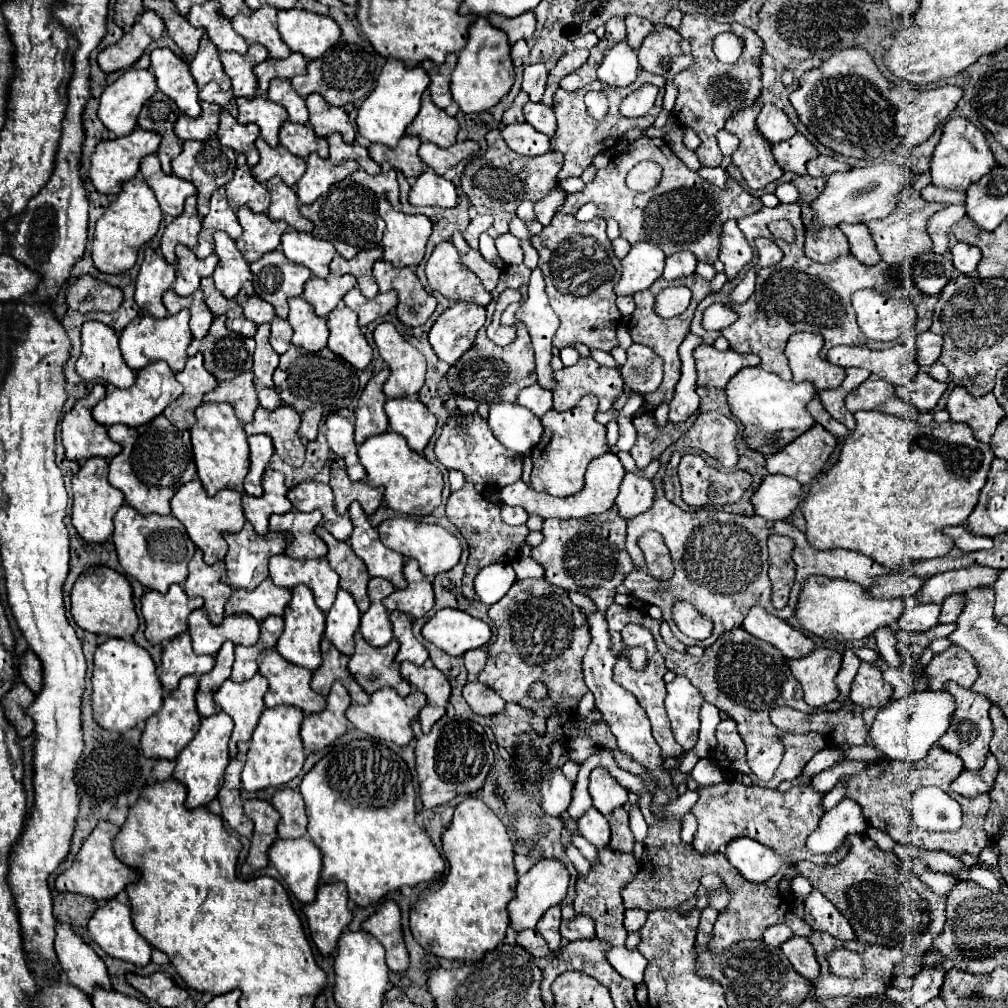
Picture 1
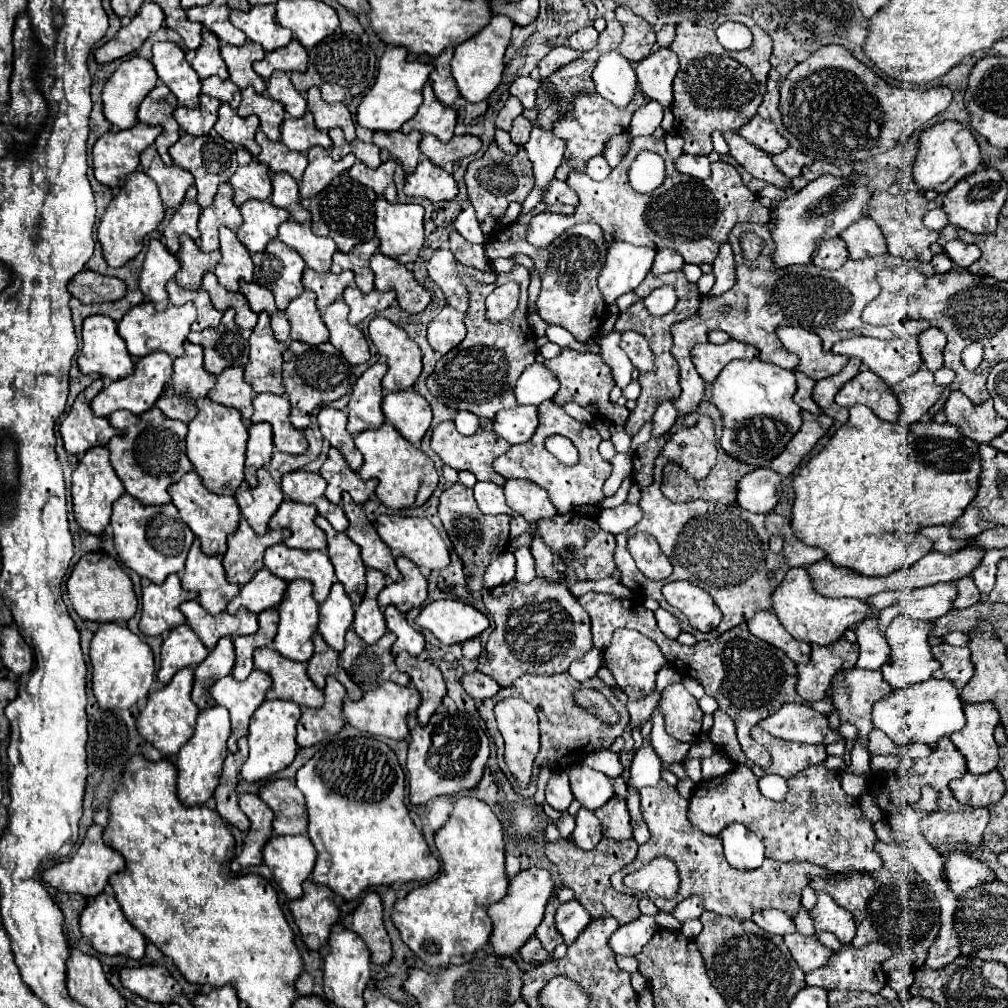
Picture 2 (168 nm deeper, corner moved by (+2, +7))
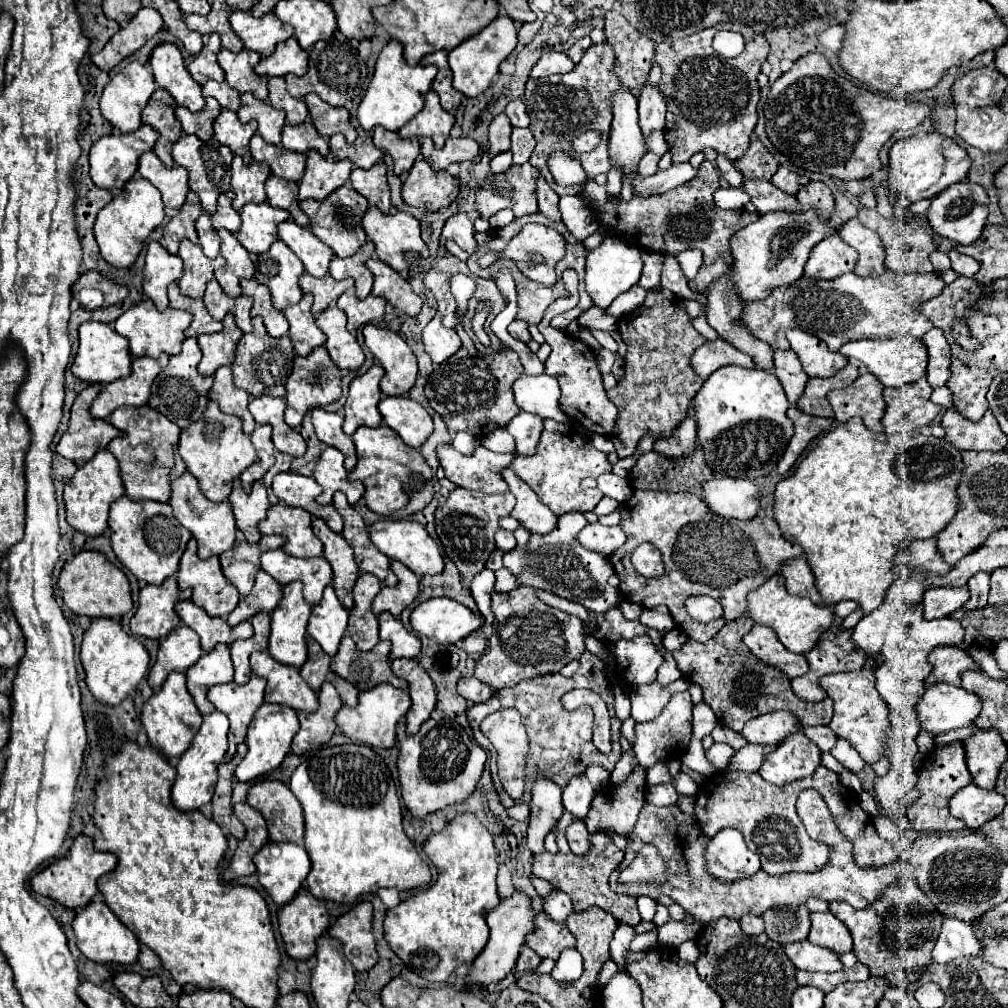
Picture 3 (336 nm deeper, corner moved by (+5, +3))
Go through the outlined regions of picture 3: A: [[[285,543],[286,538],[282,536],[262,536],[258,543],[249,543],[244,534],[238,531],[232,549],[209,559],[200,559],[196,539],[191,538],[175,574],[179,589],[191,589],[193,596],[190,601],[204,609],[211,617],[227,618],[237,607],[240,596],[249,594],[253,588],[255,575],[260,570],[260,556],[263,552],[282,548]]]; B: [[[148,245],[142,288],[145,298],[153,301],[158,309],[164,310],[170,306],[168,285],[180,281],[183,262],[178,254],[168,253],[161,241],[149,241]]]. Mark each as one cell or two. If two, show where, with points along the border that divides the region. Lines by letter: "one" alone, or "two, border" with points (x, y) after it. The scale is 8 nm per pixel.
A: two, border (218, 556), (222, 574), (237, 589), (240, 595)
B: one

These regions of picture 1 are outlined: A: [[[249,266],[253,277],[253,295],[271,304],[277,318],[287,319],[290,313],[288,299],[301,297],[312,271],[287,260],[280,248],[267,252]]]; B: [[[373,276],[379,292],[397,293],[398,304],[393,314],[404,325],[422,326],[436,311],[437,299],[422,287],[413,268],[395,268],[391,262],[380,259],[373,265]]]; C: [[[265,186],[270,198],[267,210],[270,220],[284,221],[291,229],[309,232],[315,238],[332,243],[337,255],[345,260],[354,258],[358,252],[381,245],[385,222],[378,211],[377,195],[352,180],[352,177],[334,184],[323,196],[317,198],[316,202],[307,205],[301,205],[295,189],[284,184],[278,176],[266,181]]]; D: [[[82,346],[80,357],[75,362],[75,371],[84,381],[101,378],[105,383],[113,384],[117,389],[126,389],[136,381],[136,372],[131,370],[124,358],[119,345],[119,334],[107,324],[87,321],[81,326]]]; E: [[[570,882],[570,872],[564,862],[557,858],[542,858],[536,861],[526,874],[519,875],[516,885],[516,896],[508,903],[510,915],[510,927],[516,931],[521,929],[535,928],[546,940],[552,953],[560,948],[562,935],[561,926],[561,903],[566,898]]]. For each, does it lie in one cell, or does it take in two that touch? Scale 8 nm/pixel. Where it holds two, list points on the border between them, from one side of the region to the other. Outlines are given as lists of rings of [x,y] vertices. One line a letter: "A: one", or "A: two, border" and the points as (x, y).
A: one
B: one
C: two, border (300, 204), (298, 206), (299, 211), (312, 223), (311, 233)
D: one
E: two, border (560, 905), (552, 905), (539, 918), (535, 927)

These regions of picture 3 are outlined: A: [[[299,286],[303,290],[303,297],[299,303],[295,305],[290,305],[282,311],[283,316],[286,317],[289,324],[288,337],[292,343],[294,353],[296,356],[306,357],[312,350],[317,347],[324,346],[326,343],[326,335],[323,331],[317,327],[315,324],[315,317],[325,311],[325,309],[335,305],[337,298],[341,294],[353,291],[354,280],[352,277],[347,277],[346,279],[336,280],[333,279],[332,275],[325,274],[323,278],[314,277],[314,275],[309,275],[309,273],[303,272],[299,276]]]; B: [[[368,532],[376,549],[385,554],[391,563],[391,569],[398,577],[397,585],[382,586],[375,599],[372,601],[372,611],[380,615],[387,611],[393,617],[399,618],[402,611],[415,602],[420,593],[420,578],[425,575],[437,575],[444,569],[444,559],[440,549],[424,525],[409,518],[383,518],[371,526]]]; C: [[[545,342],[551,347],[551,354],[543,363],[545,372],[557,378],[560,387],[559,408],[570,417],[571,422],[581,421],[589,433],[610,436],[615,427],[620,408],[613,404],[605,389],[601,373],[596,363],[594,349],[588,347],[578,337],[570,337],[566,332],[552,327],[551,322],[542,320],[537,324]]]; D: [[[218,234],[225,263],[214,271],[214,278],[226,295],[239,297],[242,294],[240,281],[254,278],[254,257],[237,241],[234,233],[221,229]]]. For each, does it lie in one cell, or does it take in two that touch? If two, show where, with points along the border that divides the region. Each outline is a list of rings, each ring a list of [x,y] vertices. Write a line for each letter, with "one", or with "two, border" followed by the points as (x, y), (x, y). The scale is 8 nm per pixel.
A: two, border (304, 294), (308, 293), (313, 298), (310, 308), (315, 316)
B: two, border (391, 561), (394, 559), (399, 560), (420, 577)
C: one
D: one

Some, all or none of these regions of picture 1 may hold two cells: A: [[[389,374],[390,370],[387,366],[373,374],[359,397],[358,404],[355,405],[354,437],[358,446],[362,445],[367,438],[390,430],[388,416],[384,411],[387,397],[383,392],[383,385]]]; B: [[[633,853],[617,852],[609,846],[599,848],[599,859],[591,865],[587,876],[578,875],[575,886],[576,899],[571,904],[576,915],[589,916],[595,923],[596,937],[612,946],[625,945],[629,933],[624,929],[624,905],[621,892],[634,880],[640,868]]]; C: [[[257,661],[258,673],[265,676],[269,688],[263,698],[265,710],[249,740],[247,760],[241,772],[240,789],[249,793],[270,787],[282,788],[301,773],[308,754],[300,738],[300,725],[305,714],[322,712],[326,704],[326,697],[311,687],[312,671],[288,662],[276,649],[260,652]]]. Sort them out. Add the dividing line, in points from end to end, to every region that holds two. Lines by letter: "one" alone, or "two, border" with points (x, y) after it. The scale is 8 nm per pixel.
A: one
B: one
C: two, border (265, 707), (281, 704), (295, 705), (305, 713)

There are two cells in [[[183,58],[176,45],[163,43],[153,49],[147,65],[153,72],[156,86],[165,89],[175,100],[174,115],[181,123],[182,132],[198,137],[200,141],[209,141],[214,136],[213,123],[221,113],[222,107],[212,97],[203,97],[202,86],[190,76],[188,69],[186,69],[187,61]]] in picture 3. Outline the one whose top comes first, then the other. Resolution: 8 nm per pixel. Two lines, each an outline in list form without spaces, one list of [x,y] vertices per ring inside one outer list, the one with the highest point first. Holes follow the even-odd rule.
[[[173,43],[157,45],[147,65],[153,72],[158,88],[163,88],[175,100],[176,106],[183,106],[197,112],[205,106],[202,86],[196,83],[186,69],[187,61]]]
[[[206,97],[205,106],[197,112],[191,112],[183,106],[176,106],[175,117],[181,123],[182,132],[198,137],[200,141],[213,138],[213,123],[221,113],[222,107],[212,97]]]

